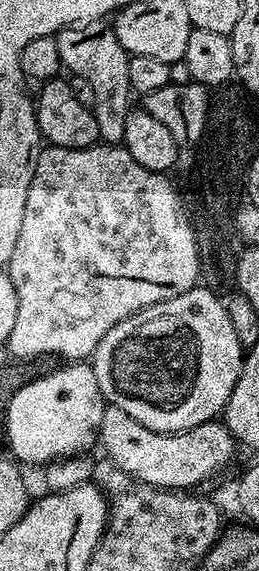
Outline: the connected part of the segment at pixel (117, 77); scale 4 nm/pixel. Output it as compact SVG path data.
M93 19L91 23L79 23L65 27L57 36L60 61L63 68L73 77L84 77L96 93L96 105L92 108L98 126L98 137L103 144L118 145L124 137L126 117L131 110L132 92L128 81L130 56L116 41L116 33L109 22Z

